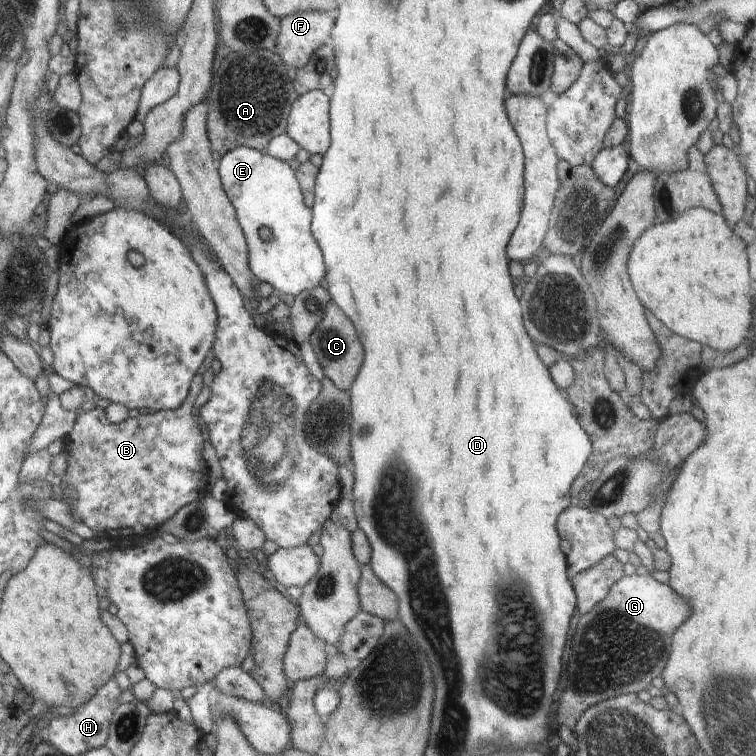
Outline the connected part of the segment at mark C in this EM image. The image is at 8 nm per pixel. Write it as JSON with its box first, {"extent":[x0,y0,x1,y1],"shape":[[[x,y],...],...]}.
{"extent":[308,302,362,391],"shape":[[[330,302],[328,308],[325,308],[322,322],[316,326],[316,330],[312,332],[308,342],[312,346],[325,376],[330,378],[340,390],[348,391],[362,364],[362,344],[358,342],[356,330],[354,330],[352,322],[346,318],[346,314],[342,314],[342,310]]]}

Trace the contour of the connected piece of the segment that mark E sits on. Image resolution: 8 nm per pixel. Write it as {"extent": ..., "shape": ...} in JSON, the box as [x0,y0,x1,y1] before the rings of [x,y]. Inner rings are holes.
{"extent":[216,146,326,299],"shape":[[[245,146],[232,148],[216,165],[247,242],[255,281],[268,282],[283,298],[290,299],[318,286],[326,272],[322,252],[311,231],[311,208],[304,202],[295,170],[286,161]],[[262,228],[270,230],[272,236],[268,240],[260,238]]]}

